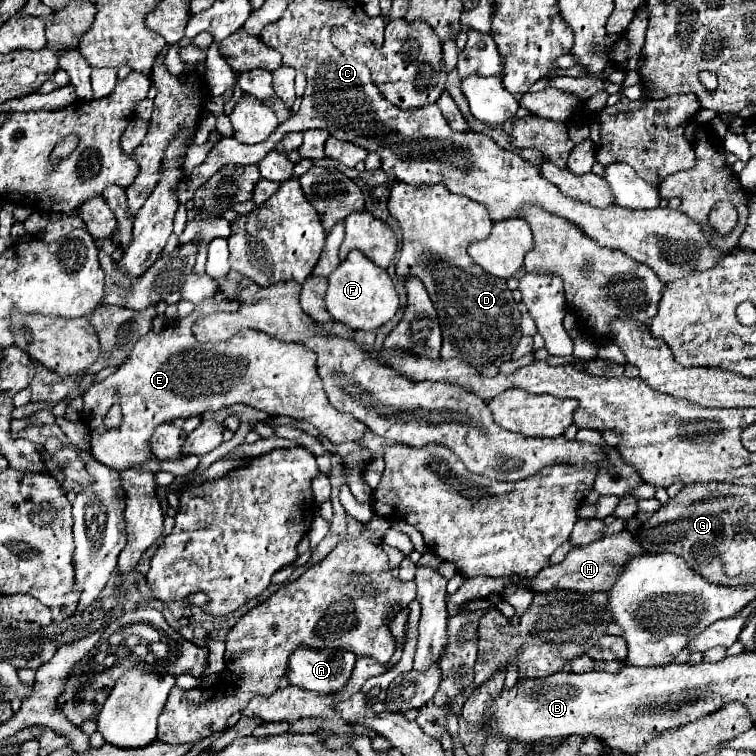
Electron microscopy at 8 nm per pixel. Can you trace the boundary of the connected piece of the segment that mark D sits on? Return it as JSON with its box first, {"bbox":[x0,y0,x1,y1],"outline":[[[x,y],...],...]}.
{"bbox":[387,182,521,368],"outline":[[[391,182],[387,208],[403,232],[397,276],[419,278],[433,298],[443,330],[441,358],[459,358],[477,368],[511,360],[521,340],[521,312],[517,310],[517,302],[505,280],[489,276],[467,254],[469,242],[483,240],[491,232],[493,220],[485,206],[461,194],[453,194],[441,184],[409,186],[405,182]]]}

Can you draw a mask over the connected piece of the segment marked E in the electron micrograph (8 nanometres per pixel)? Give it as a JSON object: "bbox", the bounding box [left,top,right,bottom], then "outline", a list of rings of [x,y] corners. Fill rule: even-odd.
{"bbox":[81,298,367,470],"outline":[[[207,298],[203,300],[203,304],[195,306],[195,310],[185,316],[185,318],[177,318],[173,320],[161,334],[149,332],[145,334],[141,340],[137,340],[131,358],[119,366],[113,374],[109,374],[105,380],[95,382],[85,394],[83,394],[83,410],[81,410],[81,422],[89,428],[91,432],[91,454],[95,456],[95,460],[99,460],[101,464],[115,468],[115,470],[125,470],[131,468],[135,464],[145,462],[151,456],[151,448],[149,448],[149,438],[155,430],[155,426],[171,422],[175,418],[191,418],[191,416],[201,416],[207,410],[221,410],[227,408],[231,404],[243,402],[247,406],[253,406],[257,410],[263,410],[271,416],[283,414],[289,418],[301,418],[307,420],[309,424],[313,424],[315,428],[319,428],[319,432],[323,436],[327,436],[333,444],[341,444],[341,442],[349,442],[349,440],[361,440],[367,432],[367,426],[359,420],[355,420],[349,414],[341,414],[337,412],[323,390],[323,382],[317,374],[317,354],[313,354],[309,348],[299,346],[299,342],[281,342],[261,330],[241,330],[237,336],[229,338],[227,342],[221,344],[201,344],[195,340],[191,326],[193,322],[203,316],[203,314],[211,314],[211,312],[235,312],[237,310],[237,302],[235,300],[219,300],[219,298]],[[119,404],[123,410],[123,422],[119,428],[115,430],[105,430],[103,426],[103,418],[107,414],[107,410]]]}

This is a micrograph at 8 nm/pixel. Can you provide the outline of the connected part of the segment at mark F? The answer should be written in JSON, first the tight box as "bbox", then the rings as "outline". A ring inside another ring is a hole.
{"bbox":[325,250,399,330],"outline":[[[353,250],[329,276],[325,306],[337,322],[343,322],[355,330],[373,330],[395,316],[399,308],[399,296],[387,270],[373,266],[373,262],[369,262],[369,258],[365,258],[359,250]]]}

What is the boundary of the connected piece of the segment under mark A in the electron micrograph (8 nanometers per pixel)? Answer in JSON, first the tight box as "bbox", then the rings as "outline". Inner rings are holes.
{"bbox":[285,650,355,694],"outline":[[[295,650],[285,676],[303,690],[329,694],[349,680],[355,658],[349,650]]]}

